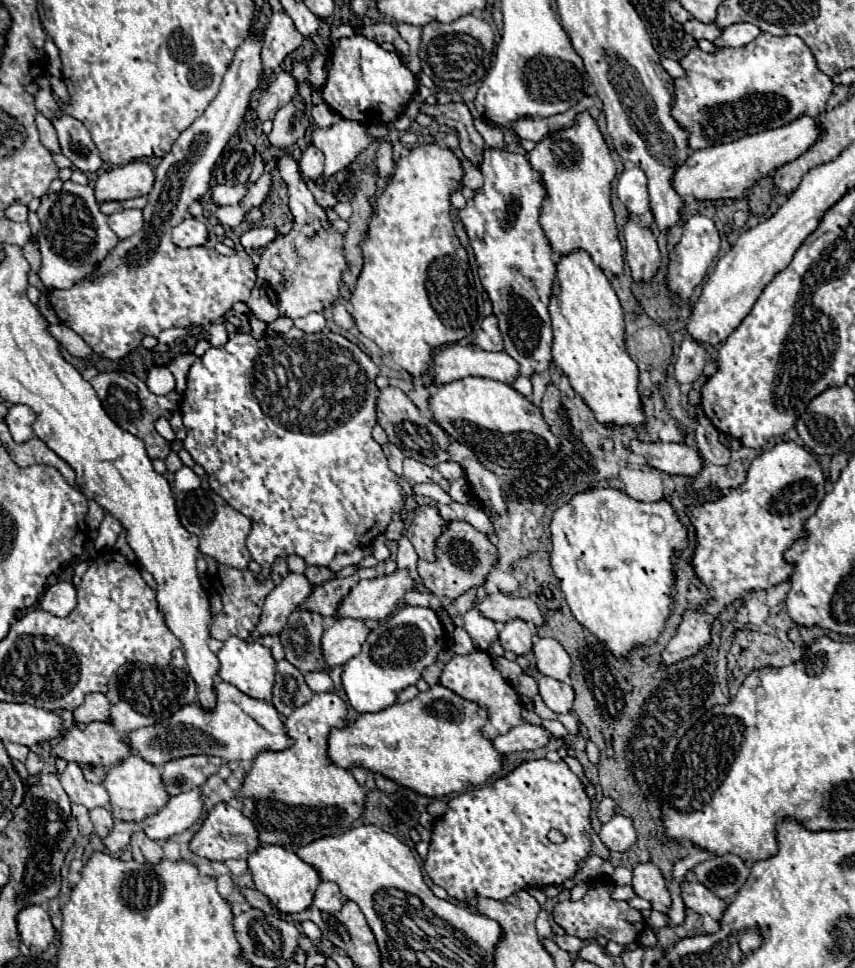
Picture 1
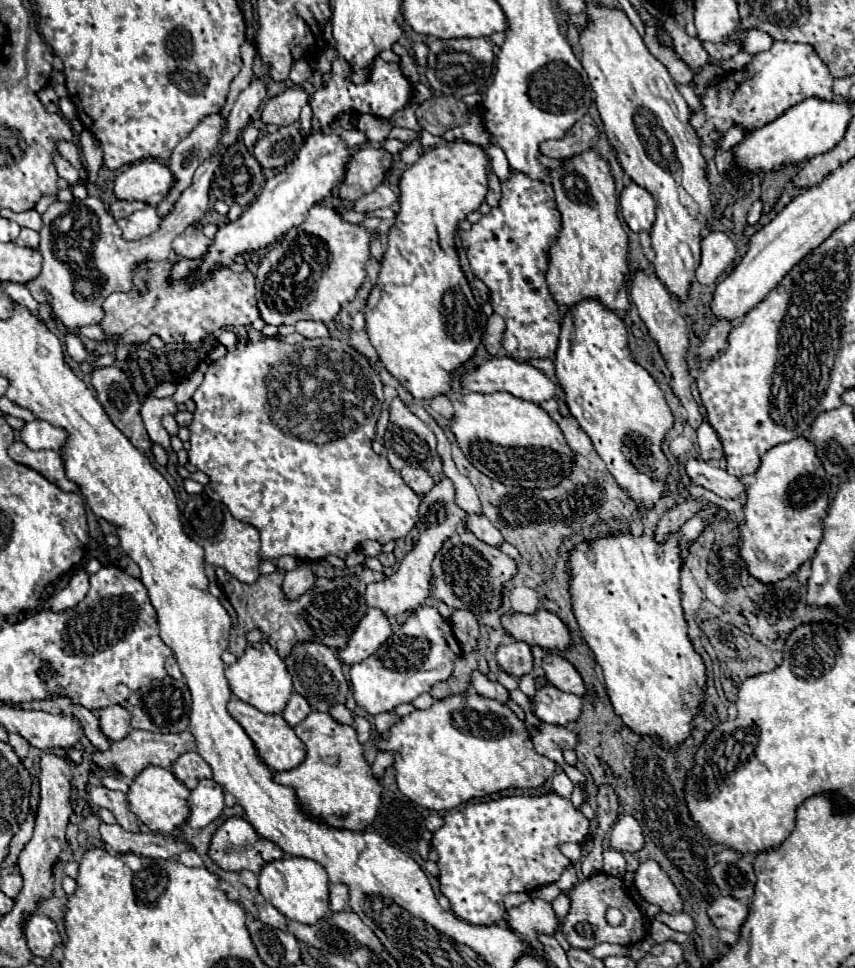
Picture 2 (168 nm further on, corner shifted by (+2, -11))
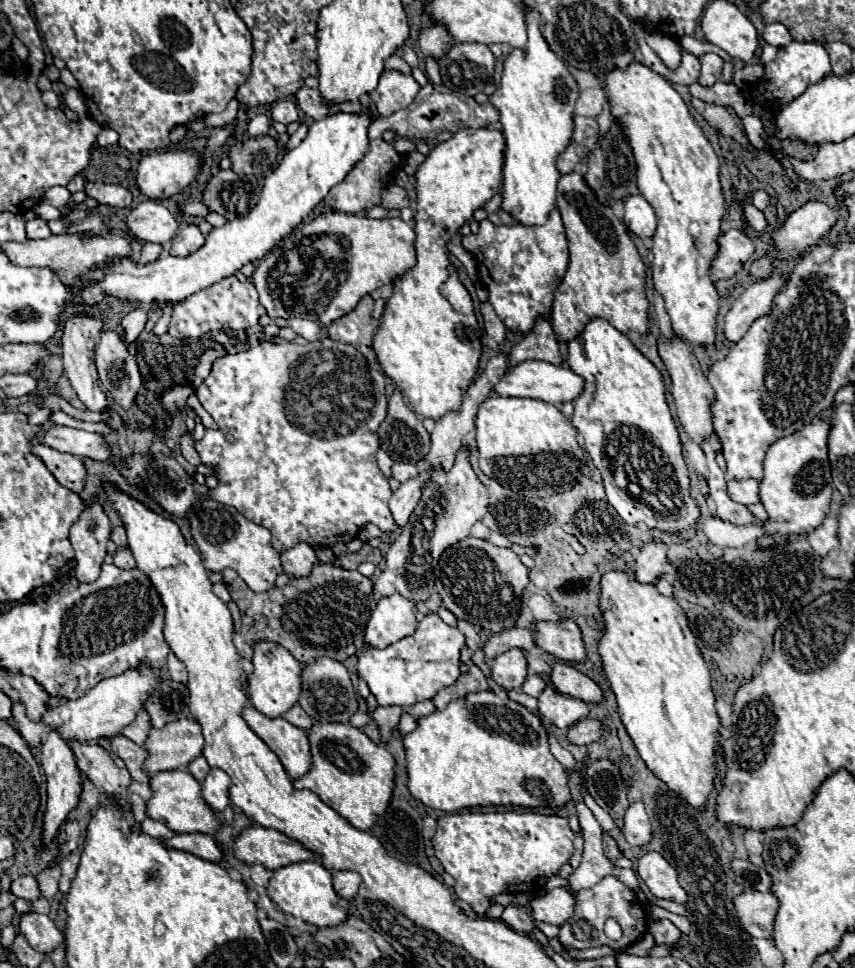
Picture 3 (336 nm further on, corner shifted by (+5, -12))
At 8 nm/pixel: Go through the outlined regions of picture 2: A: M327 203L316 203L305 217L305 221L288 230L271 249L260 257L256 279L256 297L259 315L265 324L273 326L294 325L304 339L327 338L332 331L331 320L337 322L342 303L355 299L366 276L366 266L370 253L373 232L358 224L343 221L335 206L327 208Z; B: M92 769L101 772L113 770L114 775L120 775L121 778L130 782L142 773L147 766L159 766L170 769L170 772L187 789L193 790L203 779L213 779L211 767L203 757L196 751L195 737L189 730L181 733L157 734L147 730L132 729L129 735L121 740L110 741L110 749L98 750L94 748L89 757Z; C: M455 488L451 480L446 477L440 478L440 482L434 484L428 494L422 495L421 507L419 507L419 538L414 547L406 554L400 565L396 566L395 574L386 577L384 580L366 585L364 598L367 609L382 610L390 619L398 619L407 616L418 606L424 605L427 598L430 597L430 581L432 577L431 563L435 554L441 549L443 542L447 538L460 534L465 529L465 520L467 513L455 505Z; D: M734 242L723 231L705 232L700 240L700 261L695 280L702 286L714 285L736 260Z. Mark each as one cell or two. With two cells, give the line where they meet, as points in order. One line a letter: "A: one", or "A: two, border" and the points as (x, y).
A: two, border (294, 325), (302, 319), (312, 319), (323, 321), (330, 326)
B: two, border (195, 751), (191, 750), (182, 753), (168, 767)
C: one
D: one

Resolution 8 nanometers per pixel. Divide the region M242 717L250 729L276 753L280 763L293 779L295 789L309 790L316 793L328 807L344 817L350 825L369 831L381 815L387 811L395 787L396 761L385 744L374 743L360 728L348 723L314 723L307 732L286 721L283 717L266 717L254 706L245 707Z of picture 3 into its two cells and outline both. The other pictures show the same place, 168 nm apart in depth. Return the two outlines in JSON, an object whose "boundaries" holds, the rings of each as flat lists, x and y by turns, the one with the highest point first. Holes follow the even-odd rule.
{"boundaries":[[[254,706,245,707,242,717,250,729,276,753,280,763,293,780,304,777,312,765,308,732,283,717,266,717]],[[314,723,308,731,312,765,308,773,300,779,293,780,294,788,316,793,328,807,344,817,350,825,369,831,381,815,387,811,395,787,396,761,385,744,374,743,360,728,348,723]]]}

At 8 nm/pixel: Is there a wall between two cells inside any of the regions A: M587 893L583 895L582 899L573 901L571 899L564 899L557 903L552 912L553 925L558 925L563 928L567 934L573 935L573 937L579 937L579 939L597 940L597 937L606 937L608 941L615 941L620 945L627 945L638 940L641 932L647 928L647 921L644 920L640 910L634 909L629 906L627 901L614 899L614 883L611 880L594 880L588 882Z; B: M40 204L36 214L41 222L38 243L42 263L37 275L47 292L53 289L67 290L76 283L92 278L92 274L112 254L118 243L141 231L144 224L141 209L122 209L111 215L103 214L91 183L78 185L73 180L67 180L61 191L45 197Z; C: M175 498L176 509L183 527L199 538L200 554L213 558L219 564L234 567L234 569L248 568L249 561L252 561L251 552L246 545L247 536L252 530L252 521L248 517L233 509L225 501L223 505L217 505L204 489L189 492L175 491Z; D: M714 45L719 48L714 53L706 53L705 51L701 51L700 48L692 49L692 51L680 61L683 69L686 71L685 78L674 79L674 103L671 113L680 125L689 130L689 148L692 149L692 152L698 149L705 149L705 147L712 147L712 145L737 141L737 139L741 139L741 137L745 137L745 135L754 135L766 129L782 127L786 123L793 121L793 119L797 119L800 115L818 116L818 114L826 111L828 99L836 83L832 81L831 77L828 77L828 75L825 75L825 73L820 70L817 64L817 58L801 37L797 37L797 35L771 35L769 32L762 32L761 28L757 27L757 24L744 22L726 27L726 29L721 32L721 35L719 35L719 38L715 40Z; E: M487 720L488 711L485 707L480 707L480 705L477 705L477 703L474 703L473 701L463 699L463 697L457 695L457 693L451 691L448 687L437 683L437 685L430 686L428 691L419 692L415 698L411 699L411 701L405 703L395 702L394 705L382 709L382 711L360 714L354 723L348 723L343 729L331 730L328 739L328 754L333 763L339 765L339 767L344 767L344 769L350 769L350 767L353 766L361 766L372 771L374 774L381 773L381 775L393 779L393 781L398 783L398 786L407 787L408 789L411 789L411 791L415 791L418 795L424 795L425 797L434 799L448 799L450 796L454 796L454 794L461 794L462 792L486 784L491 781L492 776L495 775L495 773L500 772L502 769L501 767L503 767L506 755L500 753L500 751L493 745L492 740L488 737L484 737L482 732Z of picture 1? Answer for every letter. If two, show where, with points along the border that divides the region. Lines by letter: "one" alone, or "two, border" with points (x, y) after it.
A: one
B: two, border (108, 215), (108, 225), (122, 239)
C: one
D: two, border (762, 32), (750, 42), (741, 46), (719, 48)
E: one

